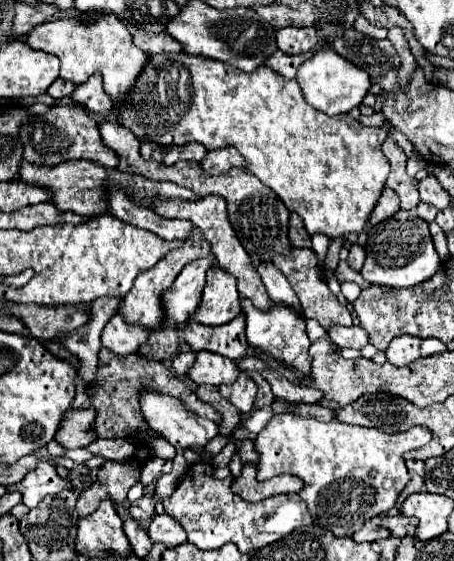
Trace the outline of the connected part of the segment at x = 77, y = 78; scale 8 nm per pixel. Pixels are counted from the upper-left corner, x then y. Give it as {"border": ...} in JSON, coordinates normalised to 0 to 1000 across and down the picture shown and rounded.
{"border":[[[218,29],[200,43],[183,43],[170,36],[112,36],[95,46],[81,46],[64,57],[59,68],[68,86],[121,96],[134,107],[134,139],[156,143],[161,150],[183,150],[209,128],[227,135],[227,150],[236,168],[262,189],[284,164],[293,164],[306,135],[328,114],[333,96],[315,93],[293,78],[293,64],[271,46],[258,29]]]}

